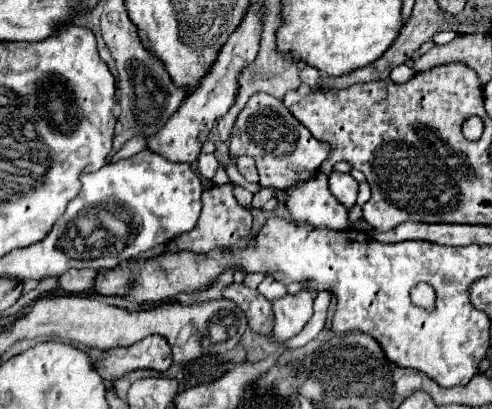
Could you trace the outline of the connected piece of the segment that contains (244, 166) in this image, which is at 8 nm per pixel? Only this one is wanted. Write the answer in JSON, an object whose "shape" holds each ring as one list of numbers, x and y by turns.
{"shape":[[237,156,235,164,237,164,237,170,243,174,245,180,249,180,249,182,257,182,259,180,257,166,255,166,255,160,251,156]]}

